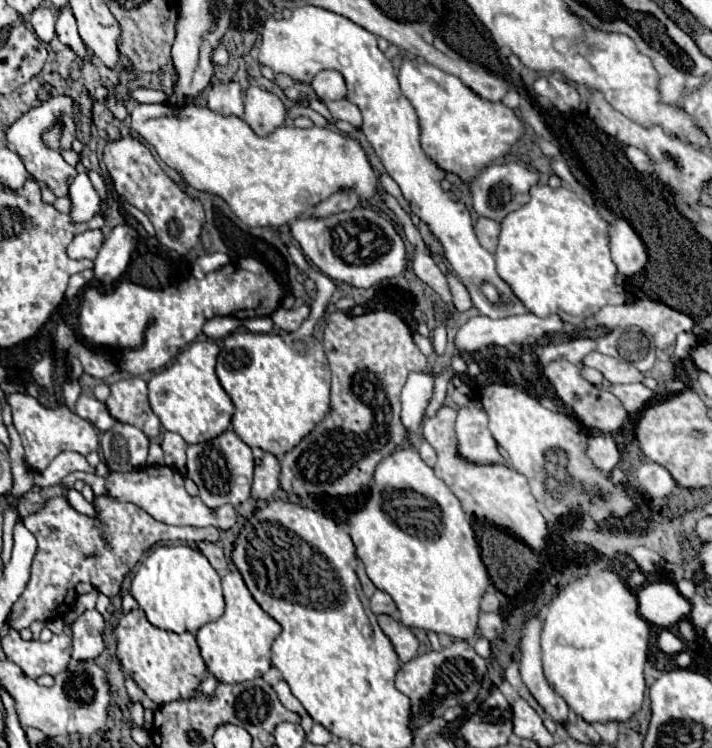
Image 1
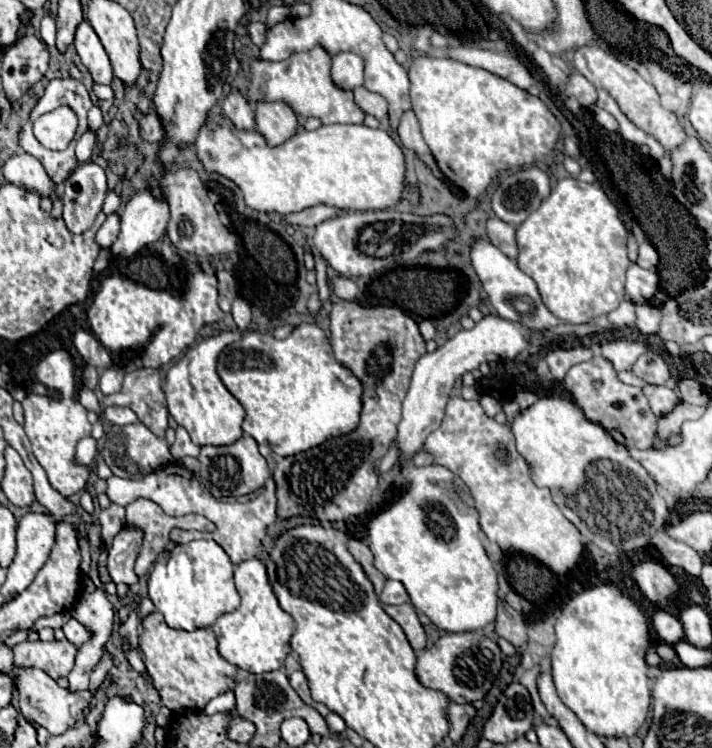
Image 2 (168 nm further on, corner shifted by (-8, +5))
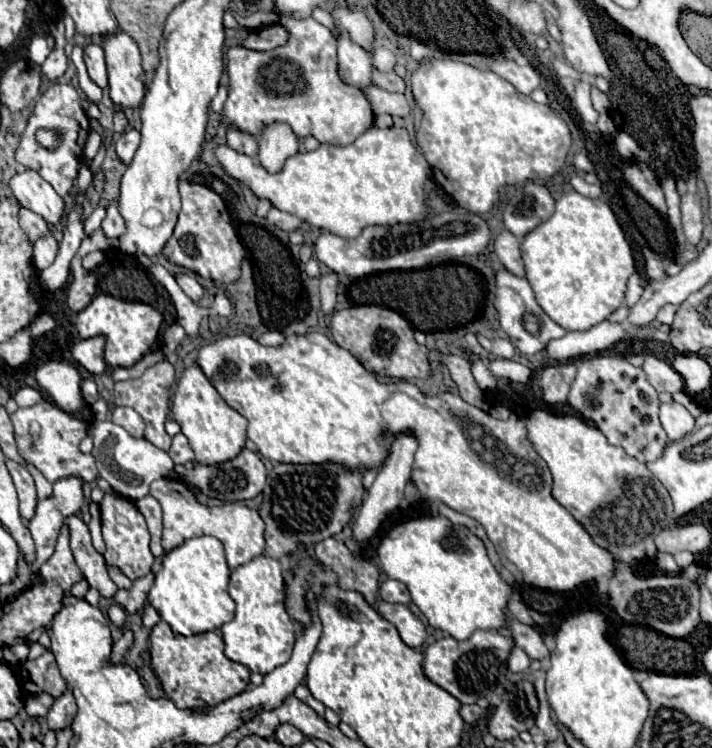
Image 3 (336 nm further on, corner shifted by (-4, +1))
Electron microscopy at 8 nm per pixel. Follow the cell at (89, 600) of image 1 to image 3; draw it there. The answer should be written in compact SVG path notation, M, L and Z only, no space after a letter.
M98 477L96 483L98 483L98 487L102 491L106 491L104 499L100 501L102 535L104 535L104 541L106 541L106 553L104 553L106 565L120 569L130 581L136 581L136 579L148 575L150 567L154 563L154 555L150 553L150 547L148 547L150 533L148 533L146 521L144 521L142 513L136 509L136 505L134 505L132 499L118 497L116 493L112 493L110 485L102 477Z

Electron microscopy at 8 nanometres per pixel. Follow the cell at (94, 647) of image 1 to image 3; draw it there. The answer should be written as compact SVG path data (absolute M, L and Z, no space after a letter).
M66 689L58 699L54 699L54 705L46 715L48 727L54 731L64 729L72 723L74 715L76 715L76 699L72 699L72 689Z

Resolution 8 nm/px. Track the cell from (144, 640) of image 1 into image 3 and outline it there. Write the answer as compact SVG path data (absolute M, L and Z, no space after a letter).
M160 621L150 633L150 667L156 673L164 693L176 707L214 707L248 687L250 671L224 655L224 643L218 631L184 637Z

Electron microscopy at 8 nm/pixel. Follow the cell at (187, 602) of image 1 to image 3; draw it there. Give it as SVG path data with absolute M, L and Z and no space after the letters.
M210 535L194 537L164 557L162 569L156 573L148 593L148 601L174 633L196 635L214 631L234 617L234 599L228 593L228 579L230 569L222 543Z

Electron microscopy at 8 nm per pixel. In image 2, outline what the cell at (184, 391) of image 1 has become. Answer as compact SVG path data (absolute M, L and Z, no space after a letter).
M242 329L226 331L216 337L204 339L188 349L188 353L174 363L164 381L164 393L168 401L168 411L182 425L196 445L232 445L242 437L242 421L244 421L244 407L240 401L224 387L216 373L216 361L220 351L240 339Z

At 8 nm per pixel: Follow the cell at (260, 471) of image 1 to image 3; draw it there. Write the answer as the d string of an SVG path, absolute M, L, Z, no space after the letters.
M168 477L152 481L150 495L162 505L164 511L164 537L162 537L164 551L172 551L182 541L192 537L212 535L222 541L230 569L236 569L238 565L244 565L250 559L264 553L264 545L266 545L264 521L260 519L258 509L252 509L248 505L232 505L232 503L224 503L220 507L206 507L196 499L194 491L184 481L168 479Z

